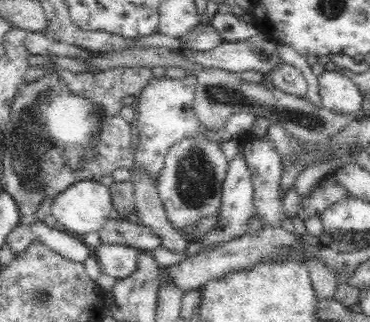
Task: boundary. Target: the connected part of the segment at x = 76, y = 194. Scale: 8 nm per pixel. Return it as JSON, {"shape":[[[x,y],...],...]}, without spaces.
{"shape":[[[85,179],[61,192],[51,203],[51,207],[52,215],[58,221],[58,225],[64,229],[64,232],[77,237],[78,235],[97,233],[104,227],[104,223],[111,219],[113,200],[109,187],[102,185],[99,181]]]}

